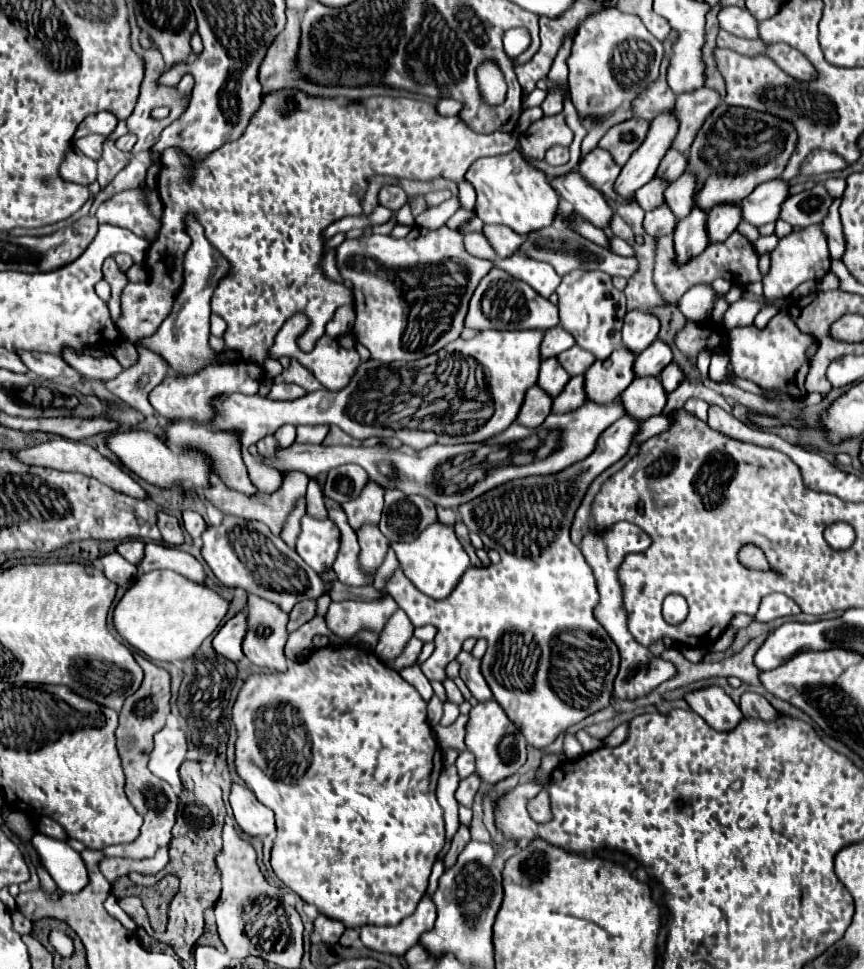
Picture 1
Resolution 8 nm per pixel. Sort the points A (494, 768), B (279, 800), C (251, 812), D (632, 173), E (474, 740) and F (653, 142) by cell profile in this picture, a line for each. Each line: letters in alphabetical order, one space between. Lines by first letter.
A E
B
C
D F

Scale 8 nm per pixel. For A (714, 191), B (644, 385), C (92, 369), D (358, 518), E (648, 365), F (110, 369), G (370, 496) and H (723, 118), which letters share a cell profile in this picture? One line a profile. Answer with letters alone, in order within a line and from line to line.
A H
B
C F
D G
E

